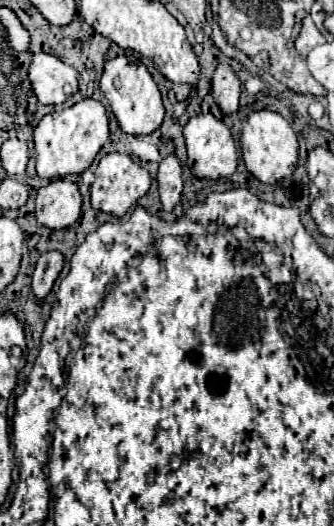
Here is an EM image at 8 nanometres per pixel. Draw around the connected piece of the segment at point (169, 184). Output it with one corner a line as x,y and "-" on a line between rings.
169,154
161,160
159,172
157,172
157,184
159,184
159,196
163,208
169,212
173,210
181,200
183,190
183,176
181,176
181,162
175,154

